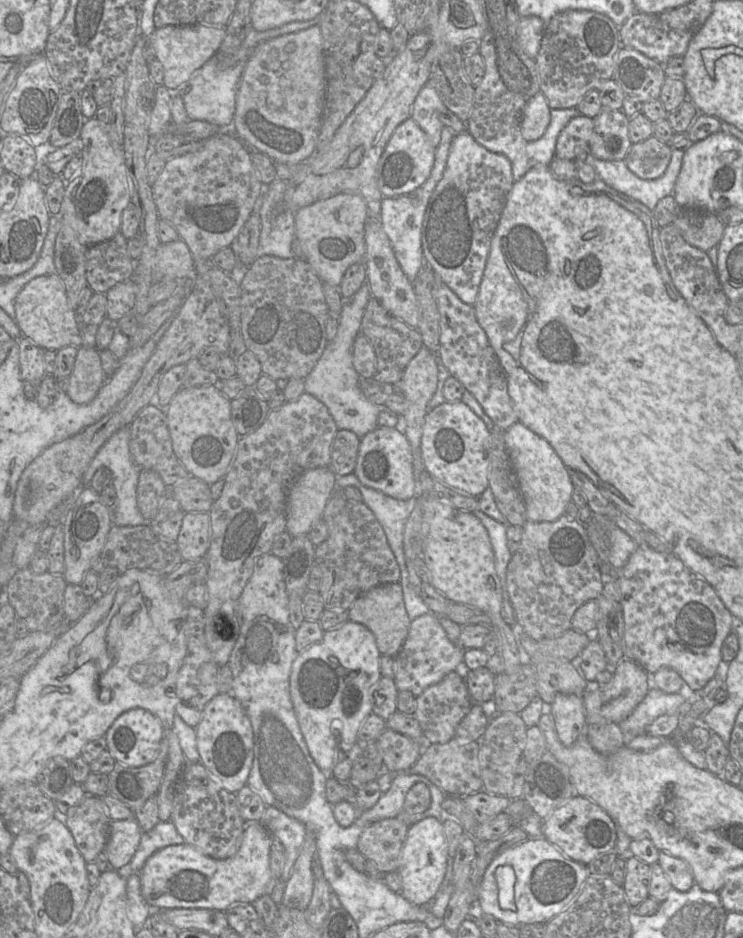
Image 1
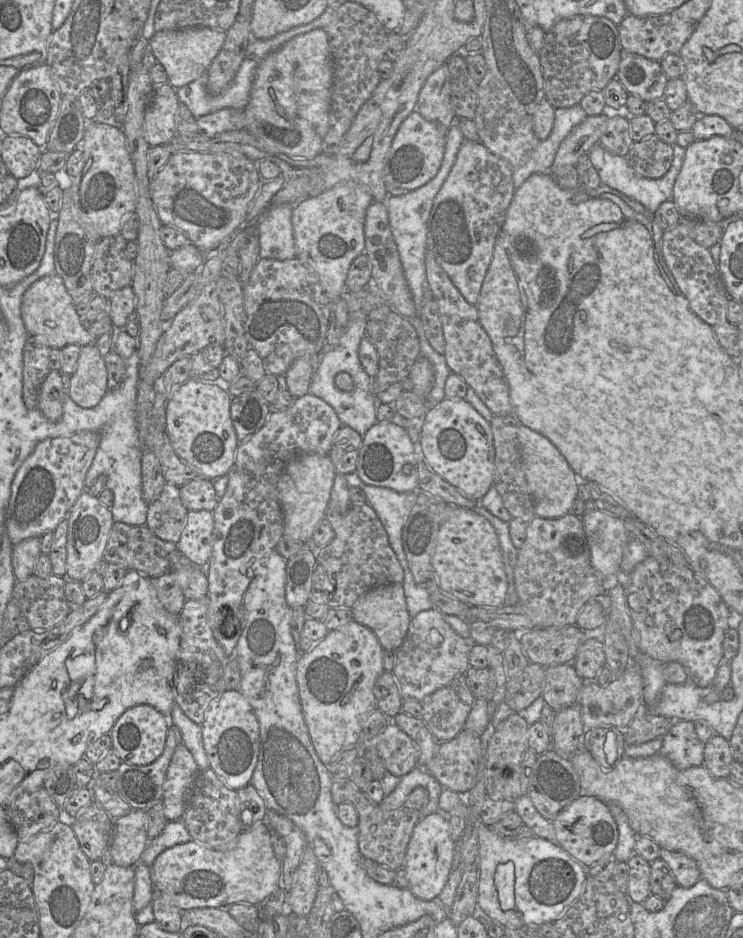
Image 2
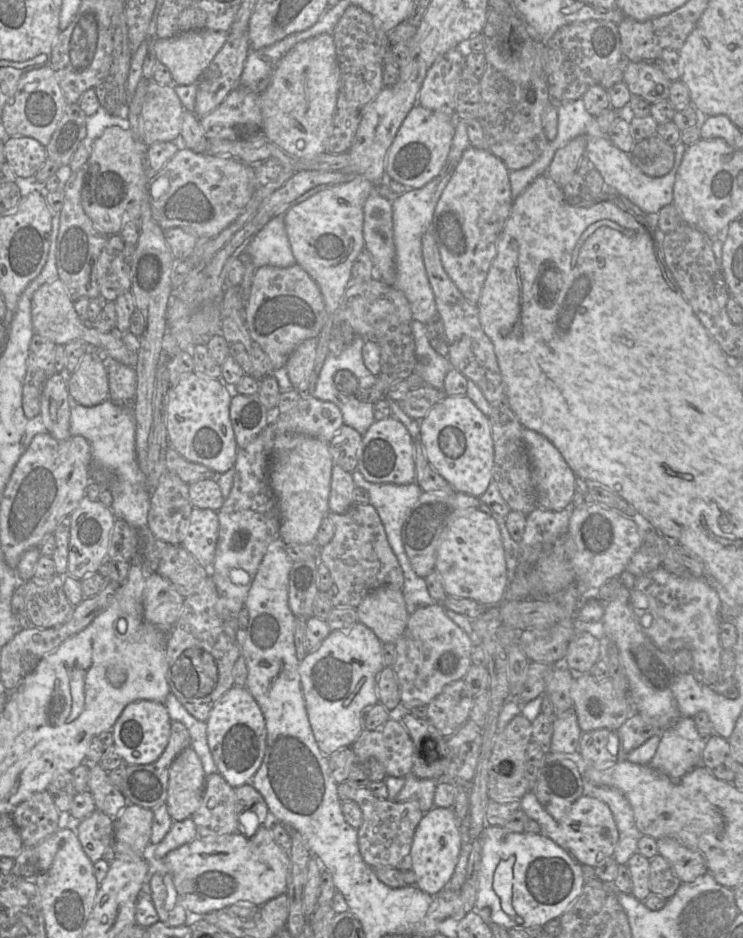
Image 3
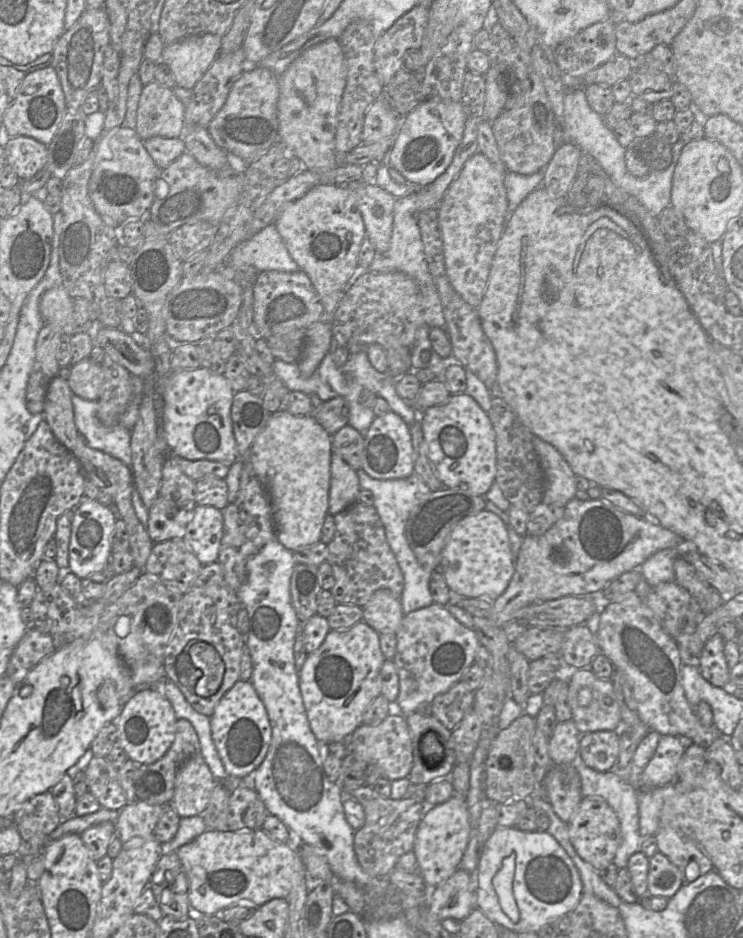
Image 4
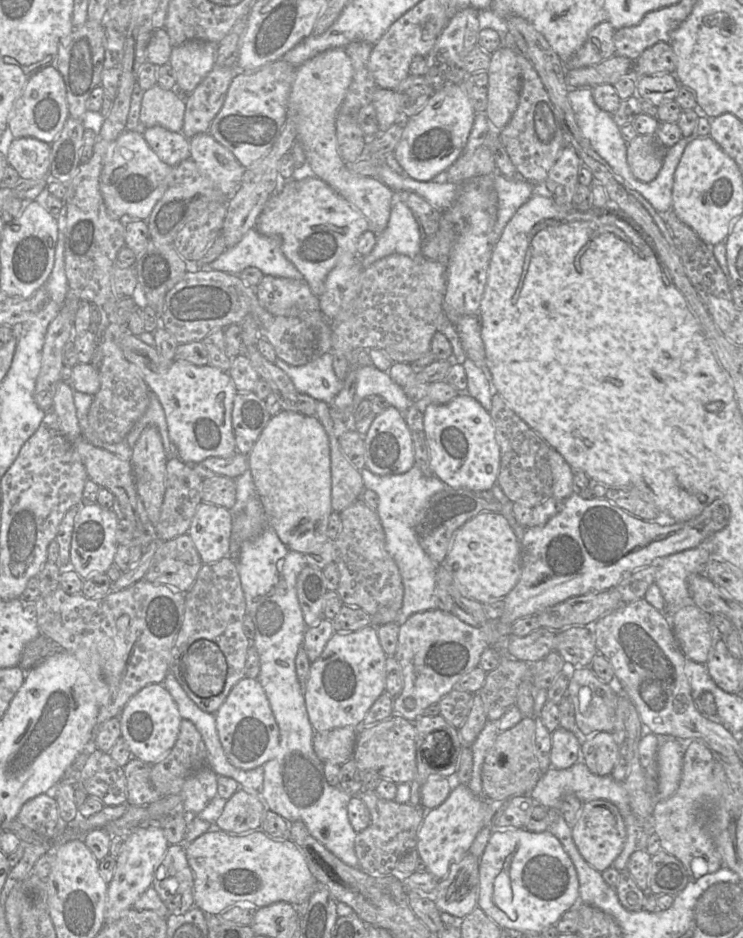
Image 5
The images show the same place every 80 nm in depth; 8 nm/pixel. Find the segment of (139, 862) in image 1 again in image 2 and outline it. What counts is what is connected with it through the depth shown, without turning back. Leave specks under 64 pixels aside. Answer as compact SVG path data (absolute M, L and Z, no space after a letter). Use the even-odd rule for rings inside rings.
M168 821L162 832L156 838L149 841L140 862L151 867L157 856L164 850L174 845L188 842L191 839L191 835L183 821Z

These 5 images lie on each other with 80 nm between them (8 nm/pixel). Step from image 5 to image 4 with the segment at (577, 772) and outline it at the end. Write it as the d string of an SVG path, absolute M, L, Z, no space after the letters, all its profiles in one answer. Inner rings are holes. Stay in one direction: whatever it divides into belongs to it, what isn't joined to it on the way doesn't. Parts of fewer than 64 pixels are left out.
M577 760L575 768L581 779L581 794L583 797L600 797L614 810L621 827L622 840L617 849L613 863L618 869L627 868L630 857L640 850L639 831L639 801L638 791L627 780L622 779L613 770L608 772L596 771Z

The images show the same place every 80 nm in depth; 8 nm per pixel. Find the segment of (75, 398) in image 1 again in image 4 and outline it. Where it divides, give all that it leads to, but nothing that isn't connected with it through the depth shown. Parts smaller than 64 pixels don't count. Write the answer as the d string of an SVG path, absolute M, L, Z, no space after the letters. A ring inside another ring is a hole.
M90 358L71 366L69 387L73 394L85 400L97 401L102 394L102 364L96 364Z

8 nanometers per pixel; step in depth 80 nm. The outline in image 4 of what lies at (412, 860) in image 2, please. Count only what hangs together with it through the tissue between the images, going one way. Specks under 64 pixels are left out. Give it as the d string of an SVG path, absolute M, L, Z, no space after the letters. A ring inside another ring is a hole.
M453 795L448 801L428 806L416 832L413 852L418 873L429 888L448 879L459 867L472 834L472 825L466 799Z

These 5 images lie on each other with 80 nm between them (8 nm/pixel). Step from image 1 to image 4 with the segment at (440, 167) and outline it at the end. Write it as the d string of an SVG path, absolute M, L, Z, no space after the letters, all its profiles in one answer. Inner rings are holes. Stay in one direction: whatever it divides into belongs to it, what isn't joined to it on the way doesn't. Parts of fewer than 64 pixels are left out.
M484 117L467 118L462 140L455 151L451 163L440 176L438 176L432 183L422 187L417 192L413 192L408 196L400 197L395 200L390 246L384 253L378 254L376 252L372 263L367 268L367 271L369 272L386 273L400 271L412 277L420 287L424 322L429 327L438 327L445 331L447 331L447 322L444 317L437 286L428 269L417 217L421 211L431 208L438 209L447 189L461 172L465 162L479 151L477 131L478 124L483 120L485 120Z

